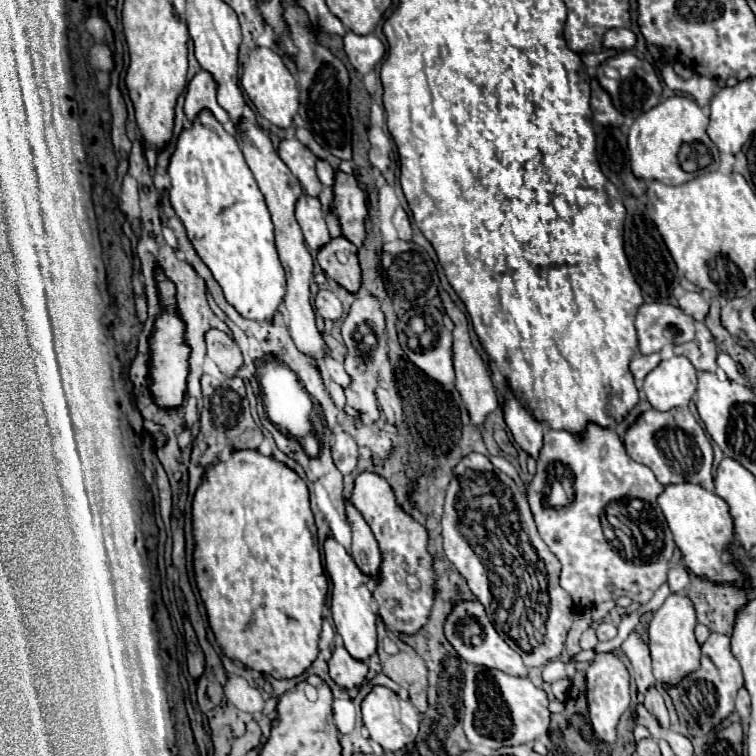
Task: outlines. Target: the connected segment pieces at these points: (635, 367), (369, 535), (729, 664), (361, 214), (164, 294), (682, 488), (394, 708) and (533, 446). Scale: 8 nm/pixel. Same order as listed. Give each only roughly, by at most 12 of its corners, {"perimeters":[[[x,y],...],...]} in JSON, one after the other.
{"perimeters":[[[637,354],[631,360],[635,380],[643,380],[657,364],[661,354]],[[345,502],[357,566],[377,580],[381,554],[363,514]],[[711,634],[701,666],[671,696],[689,738],[733,714],[743,688],[729,638]],[[337,170],[333,212],[343,236],[361,246],[365,192]],[[157,272],[163,314],[151,336],[151,394],[183,400],[189,348],[175,286]],[[697,484],[667,486],[659,506],[691,574],[747,588],[731,552],[733,516]],[[375,686],[363,724],[383,750],[413,742],[421,716],[397,692]],[[513,394],[505,422],[523,452],[537,460],[543,426]]]}

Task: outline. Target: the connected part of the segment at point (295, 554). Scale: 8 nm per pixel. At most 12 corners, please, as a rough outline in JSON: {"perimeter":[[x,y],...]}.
{"perimeter":[[207,466],[193,568],[227,658],[295,678],[329,582],[307,484]]}

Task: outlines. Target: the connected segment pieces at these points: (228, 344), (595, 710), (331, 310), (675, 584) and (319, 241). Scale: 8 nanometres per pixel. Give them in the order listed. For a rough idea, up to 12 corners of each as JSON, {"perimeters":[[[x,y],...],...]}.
{"perimeters":[[[205,332],[207,356],[225,376],[243,366],[239,346],[225,332]],[[617,654],[587,670],[593,730],[605,742],[629,708],[629,672]],[[319,290],[315,308],[325,320],[343,316],[335,294]],[[683,564],[669,570],[671,592],[683,592],[689,584],[689,572]],[[301,194],[295,218],[311,250],[331,240],[321,202]]]}

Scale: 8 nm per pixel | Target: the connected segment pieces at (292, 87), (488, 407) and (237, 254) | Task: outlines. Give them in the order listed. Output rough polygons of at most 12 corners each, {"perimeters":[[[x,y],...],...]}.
{"perimeters":[[[255,48],[241,86],[257,112],[289,128],[297,84],[281,56]],[[439,288],[453,320],[453,368],[471,422],[497,408],[495,386],[475,352],[467,318]],[[199,112],[171,206],[245,318],[285,296],[269,210],[235,136]]]}

